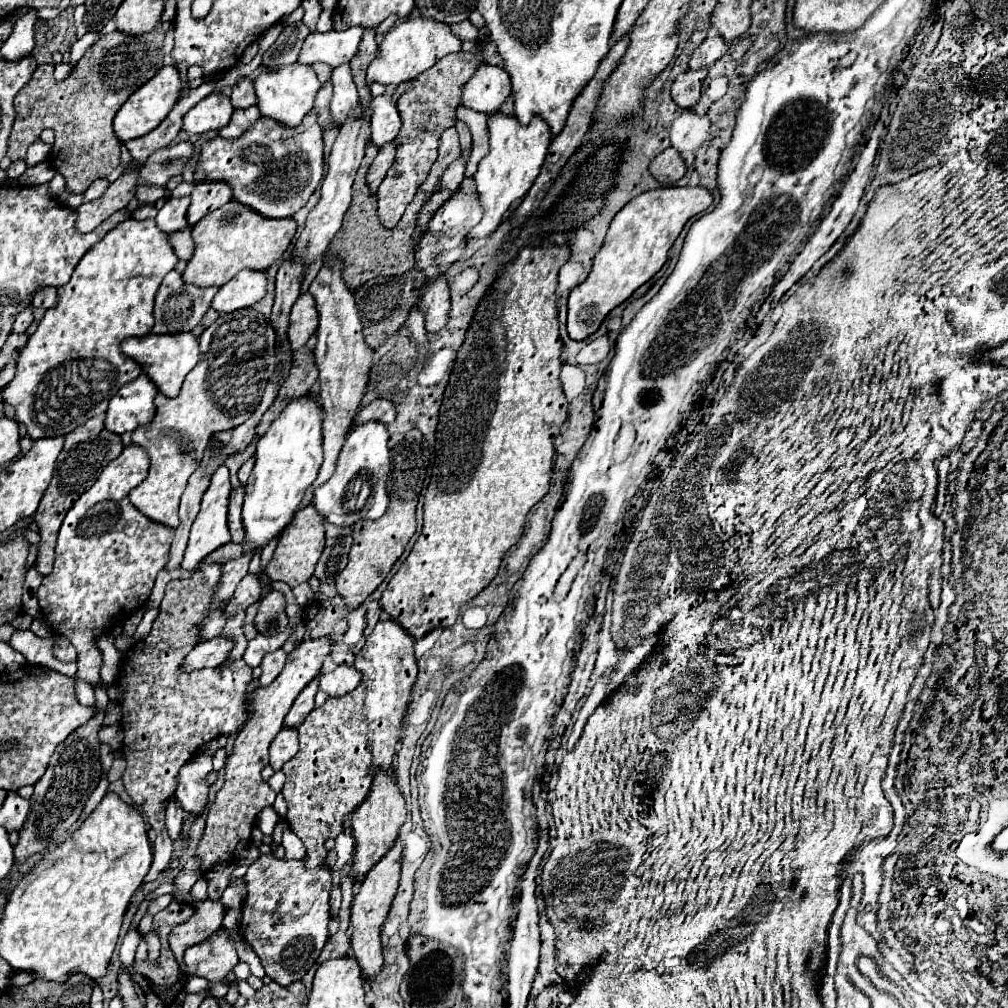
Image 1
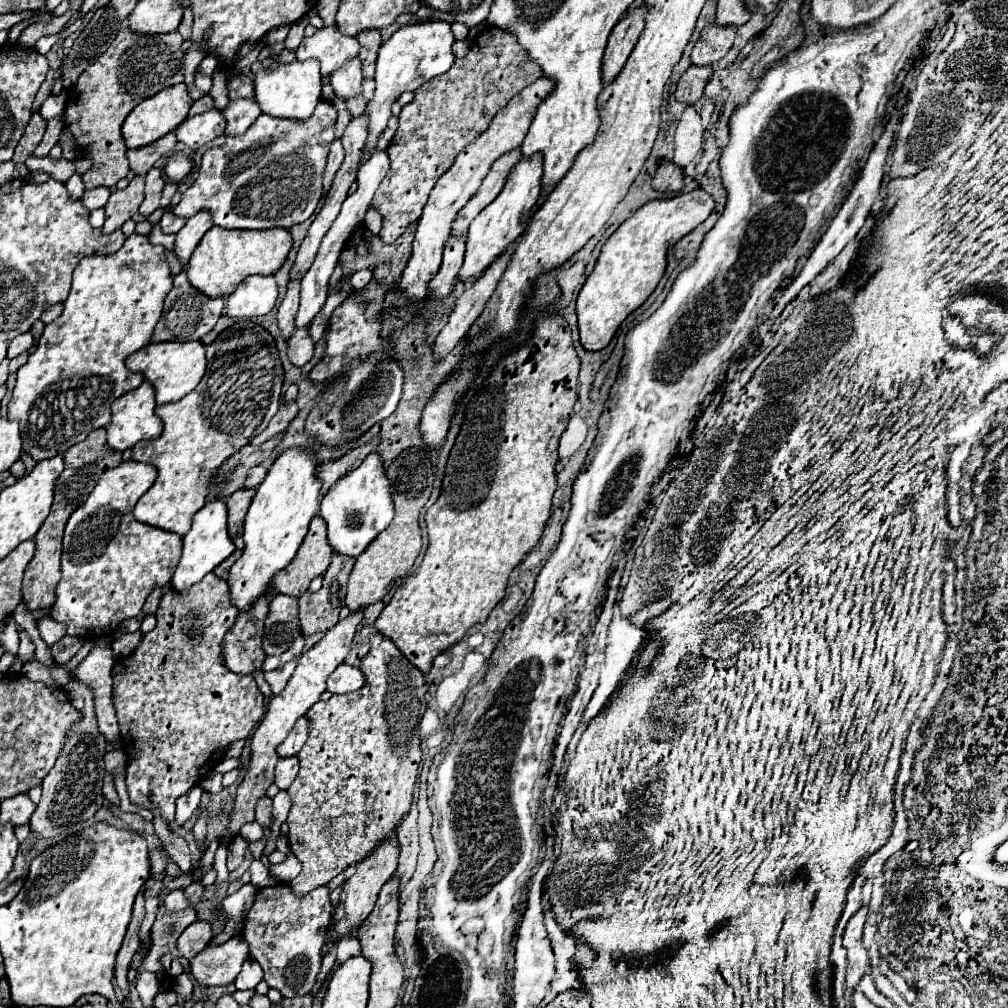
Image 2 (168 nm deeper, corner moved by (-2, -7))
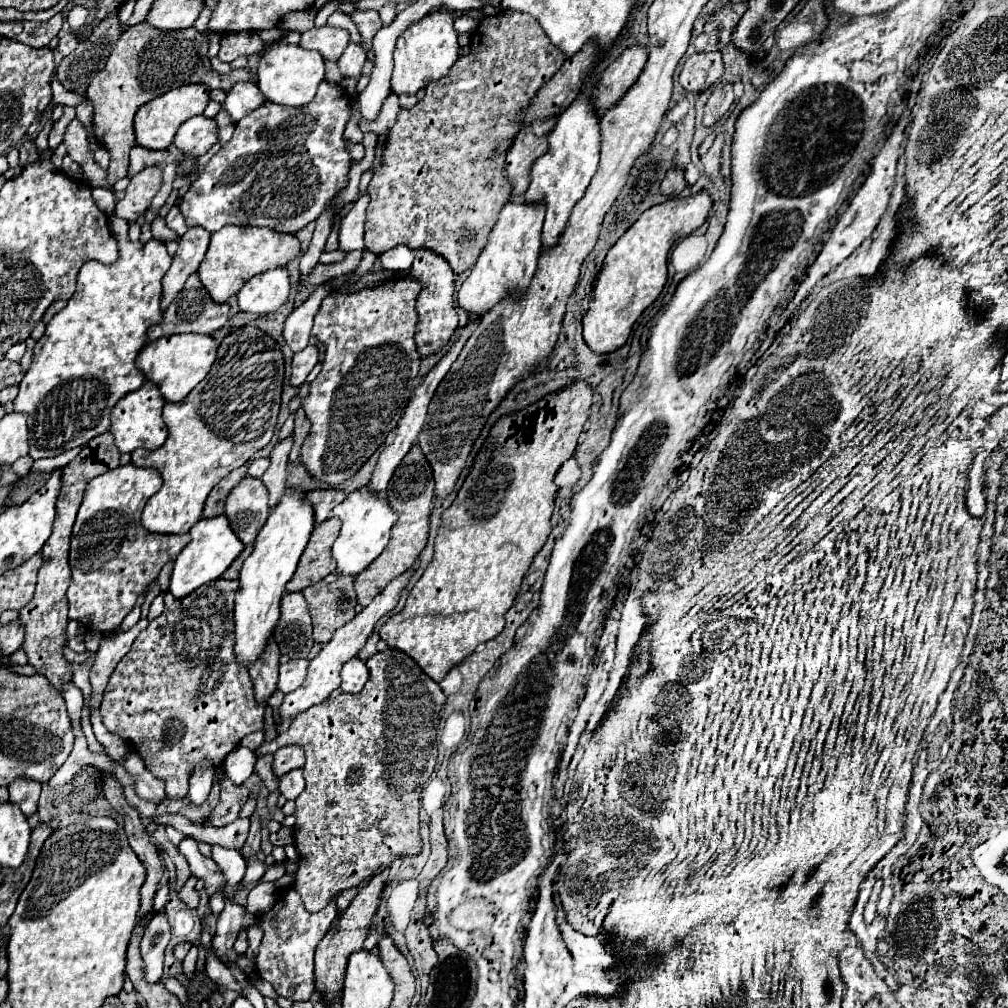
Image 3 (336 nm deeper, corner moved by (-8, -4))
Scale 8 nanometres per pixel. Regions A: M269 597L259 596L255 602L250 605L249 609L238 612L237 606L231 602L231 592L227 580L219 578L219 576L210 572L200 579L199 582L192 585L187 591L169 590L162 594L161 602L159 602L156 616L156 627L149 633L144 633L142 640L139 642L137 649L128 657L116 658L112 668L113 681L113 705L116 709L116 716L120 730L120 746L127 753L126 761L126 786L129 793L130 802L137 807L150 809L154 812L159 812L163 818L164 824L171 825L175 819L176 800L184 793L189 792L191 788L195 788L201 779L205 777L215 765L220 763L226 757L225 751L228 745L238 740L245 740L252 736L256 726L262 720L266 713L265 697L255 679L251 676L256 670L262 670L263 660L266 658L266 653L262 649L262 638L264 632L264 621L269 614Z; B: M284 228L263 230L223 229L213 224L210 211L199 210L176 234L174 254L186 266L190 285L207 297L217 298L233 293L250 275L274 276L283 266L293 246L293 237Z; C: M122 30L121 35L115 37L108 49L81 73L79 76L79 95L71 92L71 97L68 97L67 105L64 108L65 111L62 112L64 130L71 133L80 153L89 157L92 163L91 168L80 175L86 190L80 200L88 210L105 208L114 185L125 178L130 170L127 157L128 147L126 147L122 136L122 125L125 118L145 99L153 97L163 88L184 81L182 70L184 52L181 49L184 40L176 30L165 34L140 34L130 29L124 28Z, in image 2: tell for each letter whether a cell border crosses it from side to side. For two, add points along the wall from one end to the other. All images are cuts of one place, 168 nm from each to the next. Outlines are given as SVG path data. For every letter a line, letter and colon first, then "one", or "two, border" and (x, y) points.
A: two, border (238, 612), (232, 624), (222, 636), (220, 654), (222, 662), (230, 670), (250, 674)
B: two, border (214, 226), (198, 240), (185, 265)
C: two, border (113, 188), (111, 186), (99, 185), (86, 190)

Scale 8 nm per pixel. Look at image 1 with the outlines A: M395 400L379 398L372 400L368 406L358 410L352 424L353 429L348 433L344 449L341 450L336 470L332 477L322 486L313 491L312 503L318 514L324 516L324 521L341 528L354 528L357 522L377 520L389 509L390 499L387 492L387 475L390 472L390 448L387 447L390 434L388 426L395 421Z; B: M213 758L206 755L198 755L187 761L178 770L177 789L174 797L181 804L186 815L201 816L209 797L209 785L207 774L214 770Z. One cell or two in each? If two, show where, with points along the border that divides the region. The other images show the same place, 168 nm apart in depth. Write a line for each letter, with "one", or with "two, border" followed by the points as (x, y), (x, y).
A: two, border (387, 426), (381, 421), (371, 420), (361, 422), (353, 428)
B: one

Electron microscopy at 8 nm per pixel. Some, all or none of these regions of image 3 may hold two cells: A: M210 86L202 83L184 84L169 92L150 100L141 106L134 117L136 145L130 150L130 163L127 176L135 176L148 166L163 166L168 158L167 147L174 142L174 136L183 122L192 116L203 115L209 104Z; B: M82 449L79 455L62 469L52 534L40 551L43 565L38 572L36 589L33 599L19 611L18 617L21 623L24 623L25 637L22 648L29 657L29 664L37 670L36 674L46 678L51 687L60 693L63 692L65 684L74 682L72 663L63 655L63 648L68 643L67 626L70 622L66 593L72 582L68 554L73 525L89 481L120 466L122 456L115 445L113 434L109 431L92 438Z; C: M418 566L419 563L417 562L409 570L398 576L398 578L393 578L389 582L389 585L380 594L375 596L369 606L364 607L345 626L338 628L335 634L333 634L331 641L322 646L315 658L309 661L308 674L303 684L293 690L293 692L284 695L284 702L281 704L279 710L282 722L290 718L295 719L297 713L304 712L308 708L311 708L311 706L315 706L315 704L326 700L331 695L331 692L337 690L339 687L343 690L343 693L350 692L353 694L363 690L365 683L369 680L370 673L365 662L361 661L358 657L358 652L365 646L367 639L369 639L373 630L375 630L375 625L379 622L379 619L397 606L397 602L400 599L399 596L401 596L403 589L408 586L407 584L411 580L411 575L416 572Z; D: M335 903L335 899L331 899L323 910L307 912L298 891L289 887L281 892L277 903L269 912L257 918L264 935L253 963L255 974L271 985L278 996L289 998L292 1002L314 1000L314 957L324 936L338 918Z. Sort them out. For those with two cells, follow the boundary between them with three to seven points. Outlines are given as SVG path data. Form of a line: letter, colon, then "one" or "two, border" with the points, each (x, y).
A: two, border (136, 145), (142, 145), (153, 150), (166, 149)
B: one
C: two, border (357, 657), (354, 656), (349, 659), (340, 669), (340, 686)
D: one

